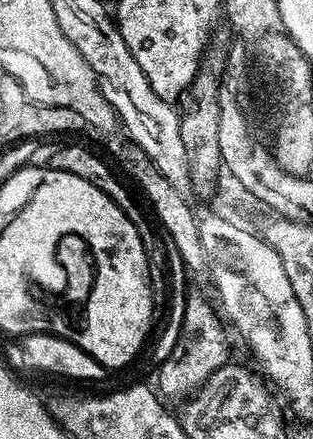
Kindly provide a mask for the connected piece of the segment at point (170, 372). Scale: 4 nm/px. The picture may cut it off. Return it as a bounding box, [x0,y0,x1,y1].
[156,293,229,401]

